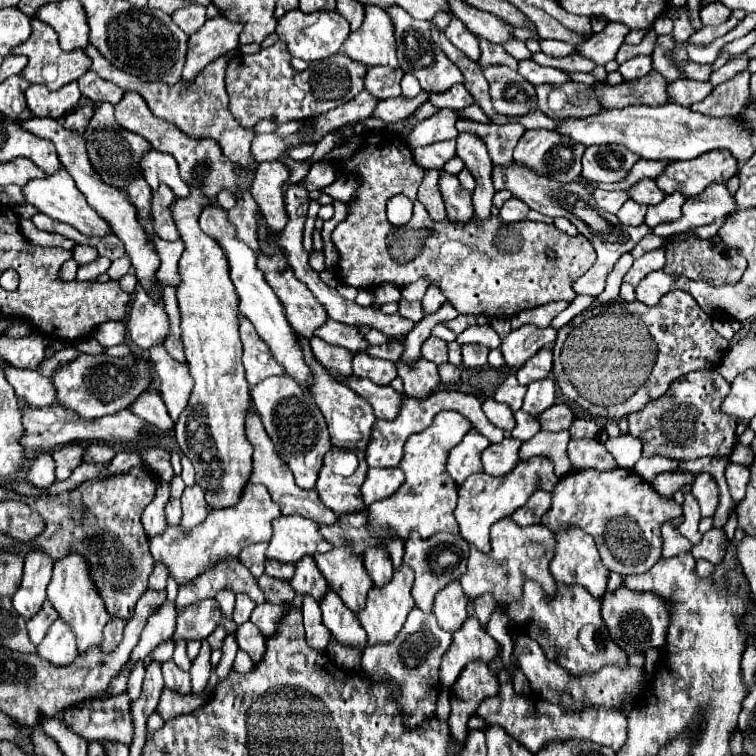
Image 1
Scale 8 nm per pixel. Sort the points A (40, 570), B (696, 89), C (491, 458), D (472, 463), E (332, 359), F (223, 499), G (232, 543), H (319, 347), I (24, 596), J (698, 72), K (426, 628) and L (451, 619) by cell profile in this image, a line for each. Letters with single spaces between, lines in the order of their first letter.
A I
B
C
D
E H
F
G
J
K
L

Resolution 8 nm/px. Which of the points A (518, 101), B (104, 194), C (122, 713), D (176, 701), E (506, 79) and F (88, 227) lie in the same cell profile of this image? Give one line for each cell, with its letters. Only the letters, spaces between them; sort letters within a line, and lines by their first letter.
A E
B
C
D
F

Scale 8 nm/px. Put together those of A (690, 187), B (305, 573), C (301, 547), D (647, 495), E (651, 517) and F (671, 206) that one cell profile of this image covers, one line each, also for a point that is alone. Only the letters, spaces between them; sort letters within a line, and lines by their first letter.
A
B
C
D E
F

